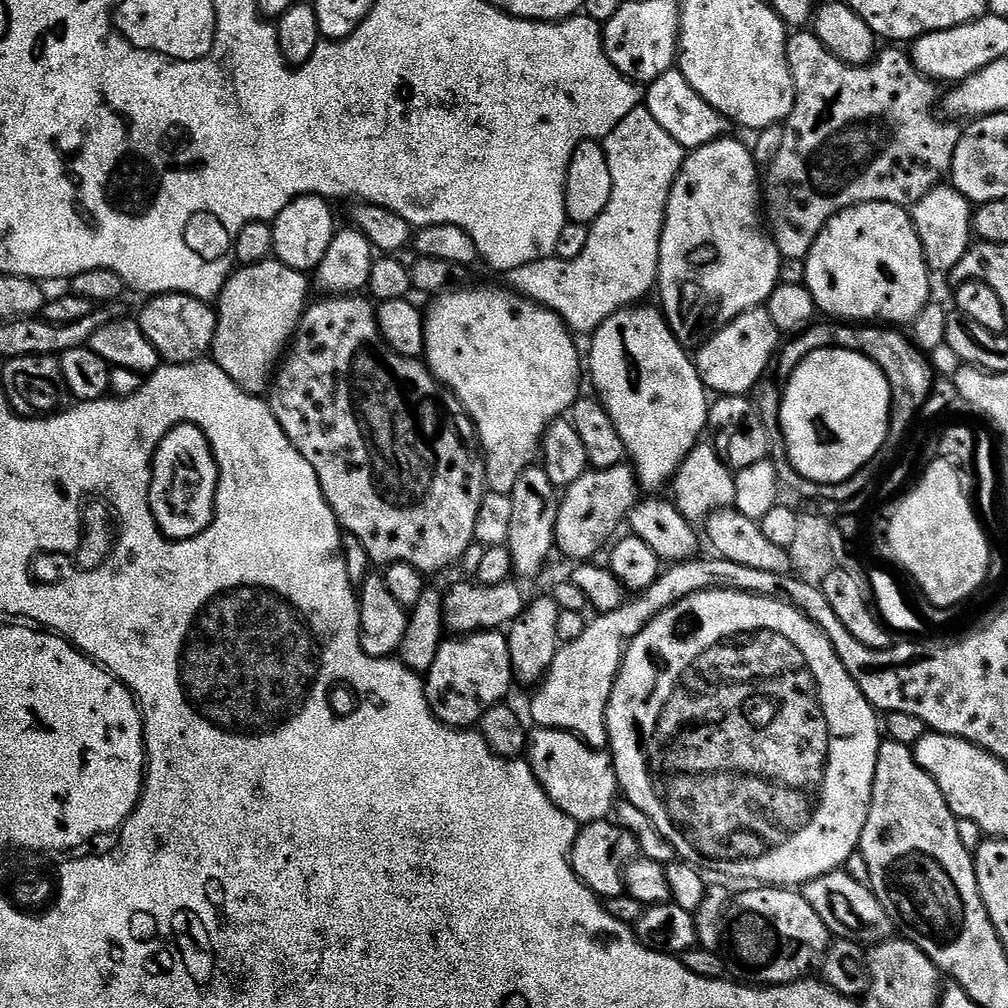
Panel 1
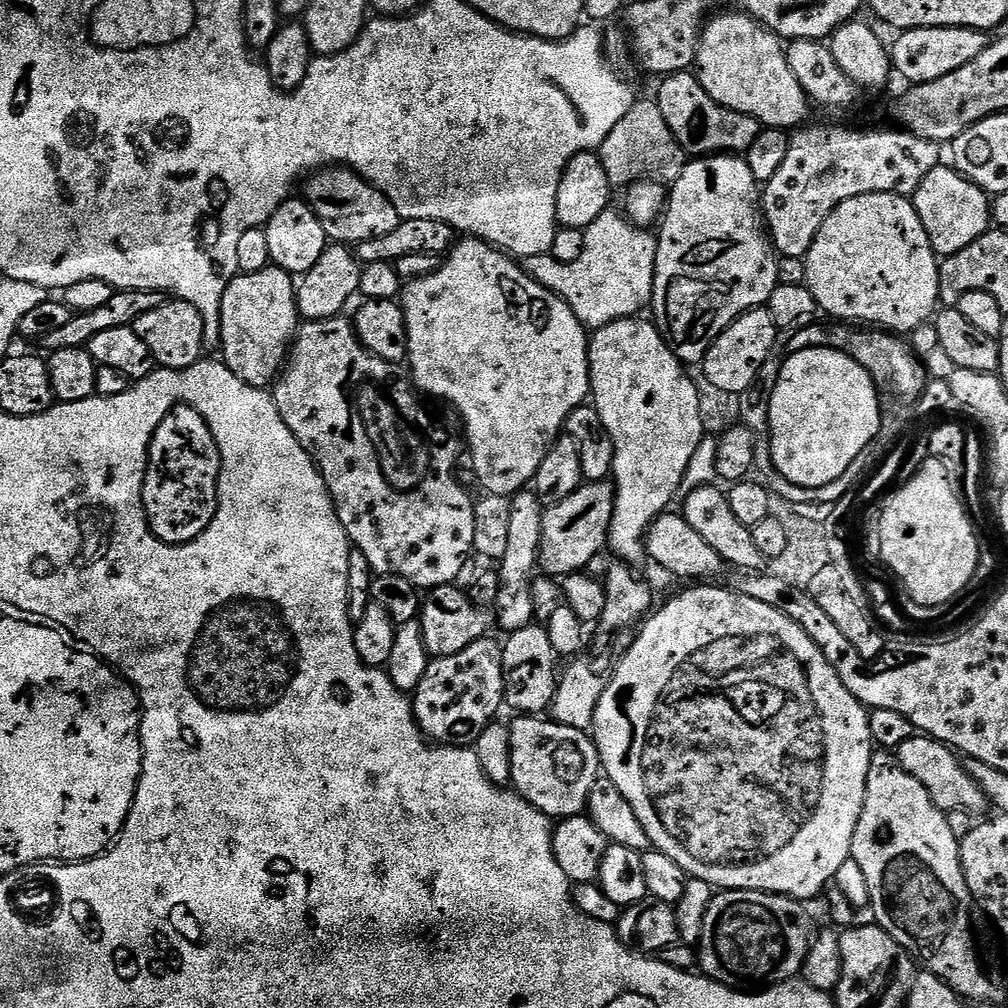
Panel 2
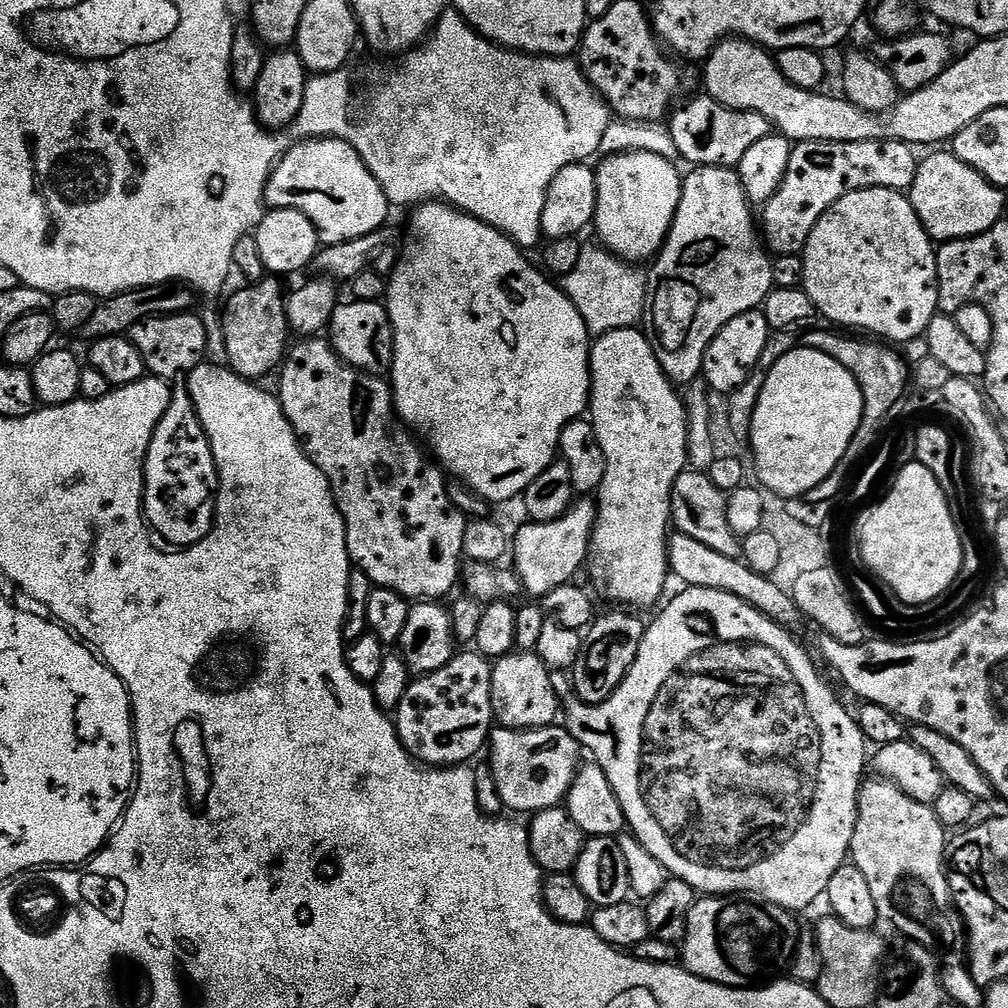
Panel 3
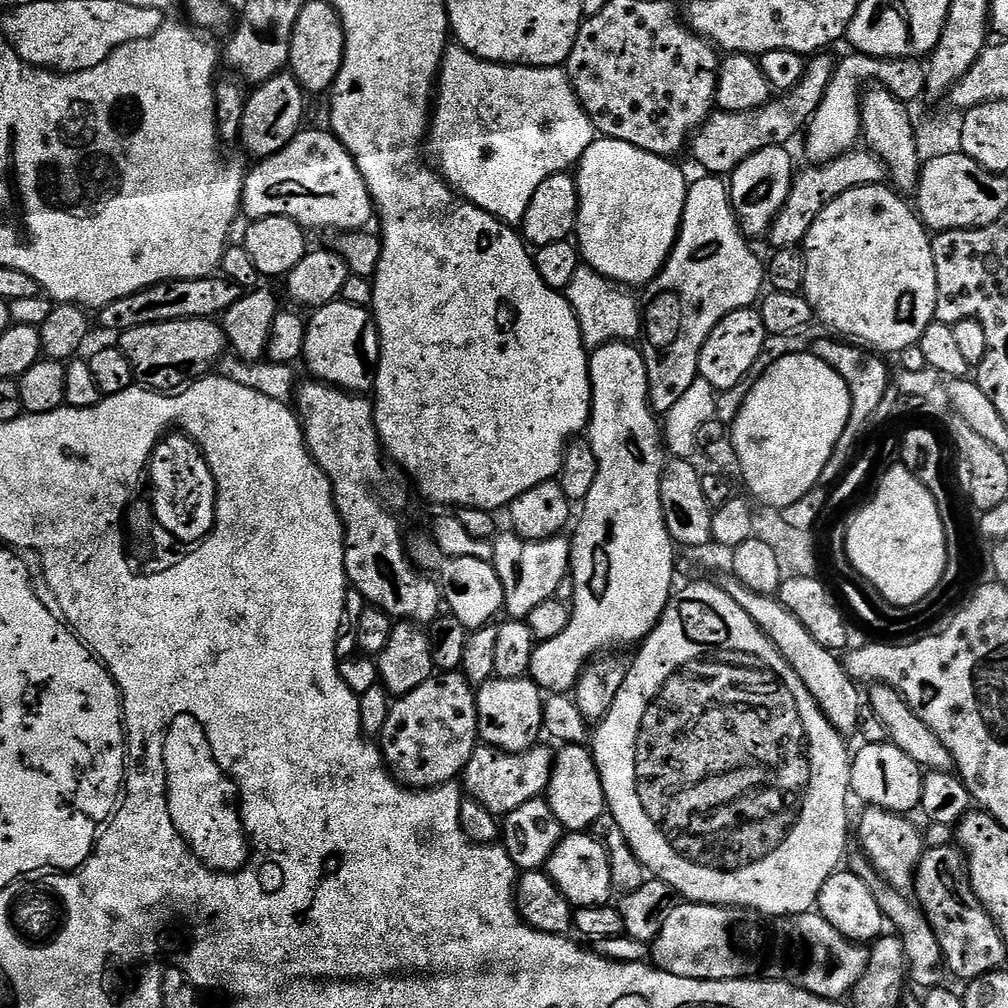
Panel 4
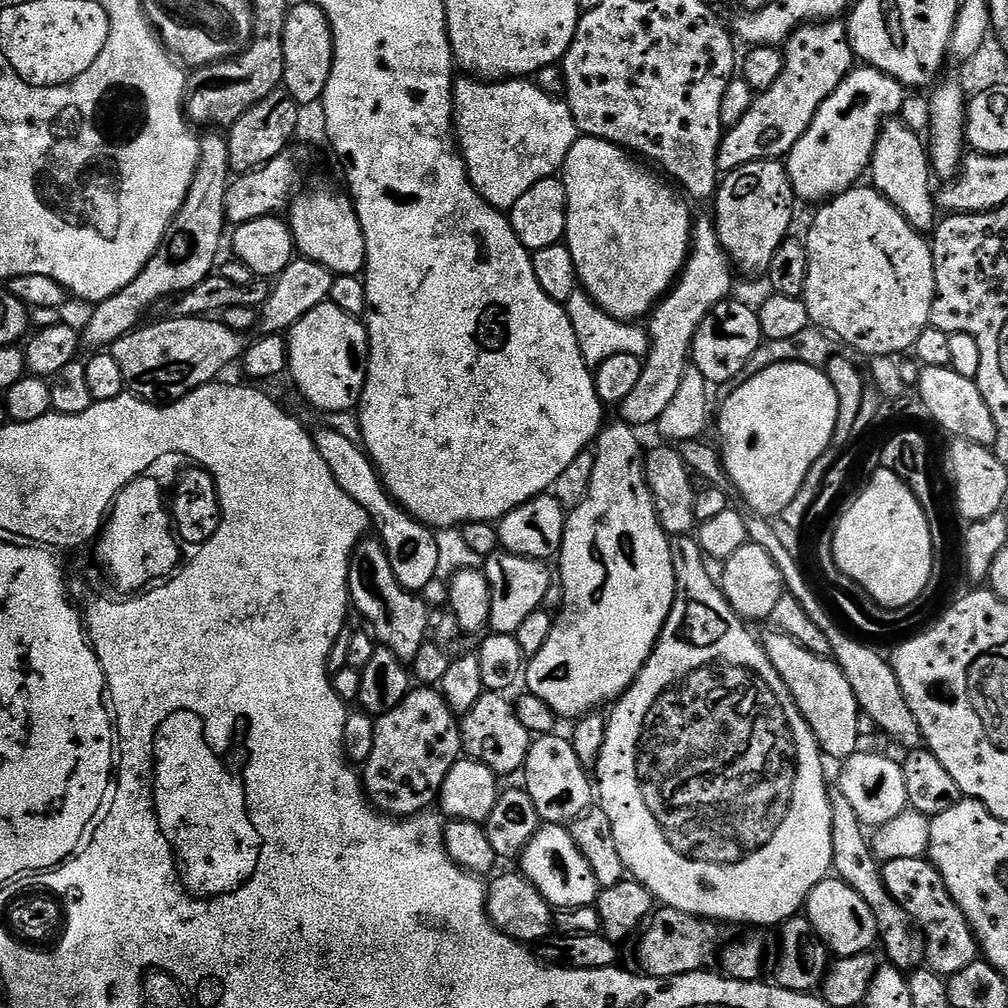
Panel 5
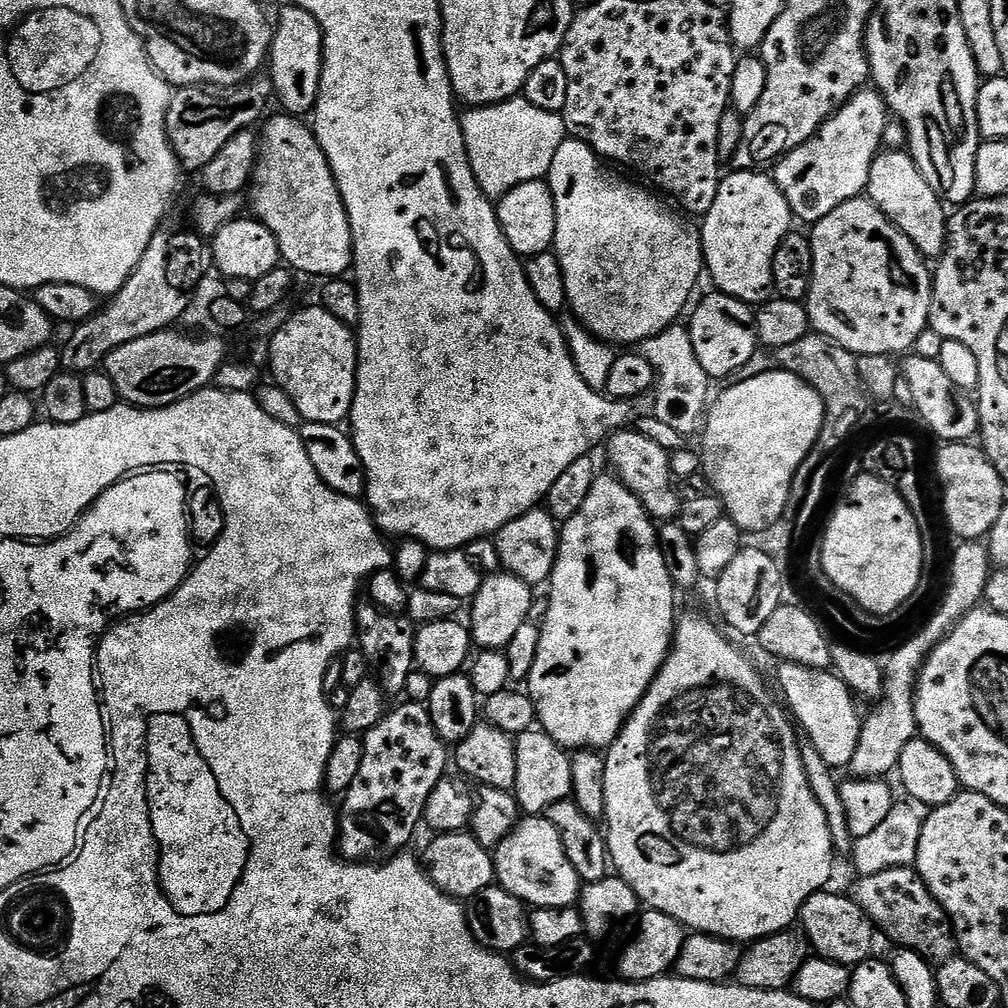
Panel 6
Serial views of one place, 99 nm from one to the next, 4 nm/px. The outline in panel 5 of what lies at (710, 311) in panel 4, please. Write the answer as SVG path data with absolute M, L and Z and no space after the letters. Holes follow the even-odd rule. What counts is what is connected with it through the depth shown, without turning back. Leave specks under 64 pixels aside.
M697 219L692 230L688 261L684 263L680 279L673 284L671 292L652 309L647 321L649 324L646 324L646 331L650 341L648 355L643 361L636 388L630 390L630 394L622 401L623 419L627 423L633 426L655 425L662 410L674 402L674 394L678 394L678 386L682 386L682 378L690 367L694 334L698 326L702 326L702 318L706 318L706 314L710 314L718 302L733 295L732 276L734 265L720 245L715 223L711 219Z

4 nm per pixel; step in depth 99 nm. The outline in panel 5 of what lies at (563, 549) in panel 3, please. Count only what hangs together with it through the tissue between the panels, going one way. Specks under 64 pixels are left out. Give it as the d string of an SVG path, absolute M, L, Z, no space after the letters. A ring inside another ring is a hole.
M499 551L483 561L482 571L489 582L490 612L487 627L493 633L513 635L530 618L541 611L541 604L554 581L554 572L543 560L531 560L513 552Z

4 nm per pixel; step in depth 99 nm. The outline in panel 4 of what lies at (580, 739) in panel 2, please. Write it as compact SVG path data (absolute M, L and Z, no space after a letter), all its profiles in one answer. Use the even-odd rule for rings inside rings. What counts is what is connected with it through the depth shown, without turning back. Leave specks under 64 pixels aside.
M487 746L477 747L462 773L463 791L483 808L490 810L492 816L497 818L509 816L511 812L518 810L518 806L541 799L547 793L553 759L553 749L543 746L518 753L503 752Z

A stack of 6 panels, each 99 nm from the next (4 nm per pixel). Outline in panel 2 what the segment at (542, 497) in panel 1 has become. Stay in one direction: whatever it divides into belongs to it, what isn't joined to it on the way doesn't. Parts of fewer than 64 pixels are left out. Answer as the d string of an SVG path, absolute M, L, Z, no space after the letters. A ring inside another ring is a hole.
M521 490L511 497L510 534L507 537L506 552L498 560L500 573L500 589L494 605L494 620L504 627L505 633L517 632L534 620L534 598L531 586L534 573L540 562L540 543L542 542L542 524L544 522L545 505L540 503L535 491Z

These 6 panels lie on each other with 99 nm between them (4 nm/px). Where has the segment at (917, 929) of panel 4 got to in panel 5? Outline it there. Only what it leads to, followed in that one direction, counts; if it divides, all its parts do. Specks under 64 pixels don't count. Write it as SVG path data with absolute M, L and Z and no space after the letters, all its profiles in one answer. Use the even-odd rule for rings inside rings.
M832 786L828 789L828 797L830 798L830 820L832 822L832 830L830 832L832 872L839 877L839 880L850 886L870 906L871 913L874 914L875 921L877 922L877 930L879 932L878 944L880 948L884 947L887 961L901 970L911 969L917 961L915 962L916 952L912 949L912 932L914 936L914 928L908 919L908 912L892 897L890 890L886 888L881 861L876 859L876 853L872 850L869 833L866 831L864 823L858 818L858 813L854 811L852 803L846 799L846 794L842 794L840 787Z

